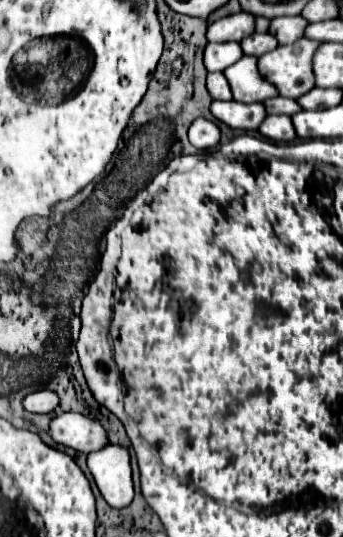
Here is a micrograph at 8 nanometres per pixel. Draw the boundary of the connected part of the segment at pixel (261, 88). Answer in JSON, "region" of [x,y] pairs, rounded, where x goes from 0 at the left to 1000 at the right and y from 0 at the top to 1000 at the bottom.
{"region":[[[706,104],[688,119],[653,130],[682,186],[706,194],[735,190],[770,190],[776,182],[805,182],[810,164],[787,153],[776,153],[752,134],[752,112],[741,104]]]}

